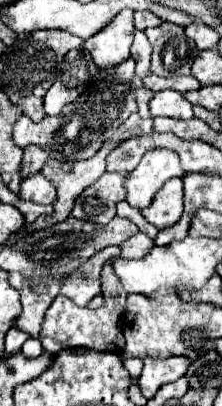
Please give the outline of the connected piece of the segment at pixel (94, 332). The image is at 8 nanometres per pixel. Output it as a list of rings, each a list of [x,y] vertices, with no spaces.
[[[115,257],[103,265],[103,297],[105,297],[105,307],[101,309],[78,308],[71,299],[67,297],[57,297],[45,313],[45,321],[41,325],[39,341],[43,349],[51,355],[57,355],[63,349],[71,347],[89,347],[95,351],[115,351],[121,353],[125,345],[125,337],[121,331],[121,317],[125,311],[125,299],[127,291],[123,289],[118,277],[111,269]]]

